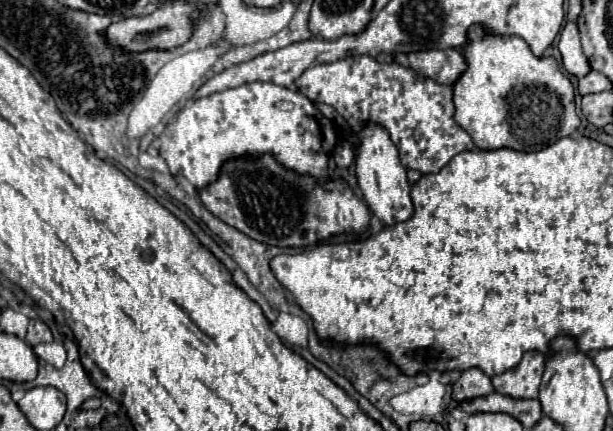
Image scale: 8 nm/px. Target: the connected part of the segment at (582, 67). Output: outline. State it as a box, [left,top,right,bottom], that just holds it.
[560,22,590,78]

